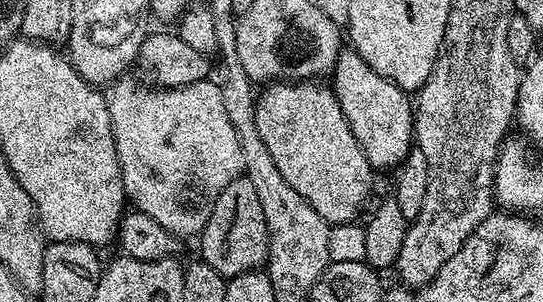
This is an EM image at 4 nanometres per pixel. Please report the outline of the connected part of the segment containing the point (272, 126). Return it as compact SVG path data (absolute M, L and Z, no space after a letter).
M278 81L269 83L260 90L255 107L255 127L259 127L259 135L275 159L275 167L279 167L279 175L319 211L323 220L330 226L356 222L365 200L369 197L369 188L373 185L375 170L367 163L367 155L359 147L355 135L351 135L351 127L343 115L337 102L337 96L328 84L311 81Z

